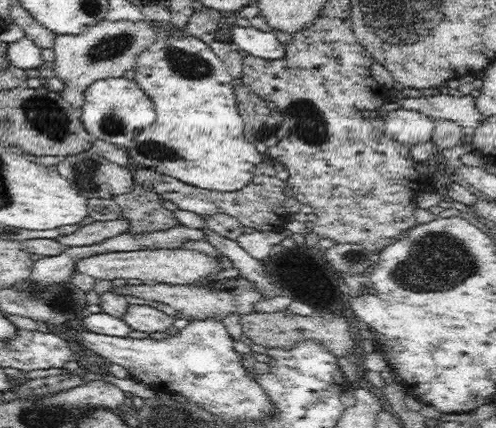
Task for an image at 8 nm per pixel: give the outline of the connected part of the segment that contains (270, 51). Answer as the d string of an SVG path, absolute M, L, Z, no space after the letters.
M234 26L230 33L232 41L239 49L248 54L262 59L282 59L286 48L277 38L274 32L264 32L252 26Z

